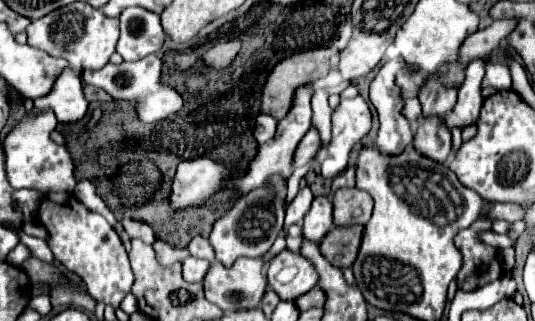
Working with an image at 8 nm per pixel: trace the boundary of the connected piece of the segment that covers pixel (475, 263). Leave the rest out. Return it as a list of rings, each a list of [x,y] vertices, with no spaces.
[[[481,218],[475,224],[471,224],[471,228],[463,230],[455,236],[455,246],[463,254],[463,266],[461,266],[461,272],[457,274],[457,284],[463,290],[475,290],[477,288],[477,276],[481,272],[485,272],[485,266],[483,266],[485,260],[497,258],[495,248],[491,248],[487,244],[481,244],[477,240],[477,232],[489,230],[491,222],[493,220]]]

